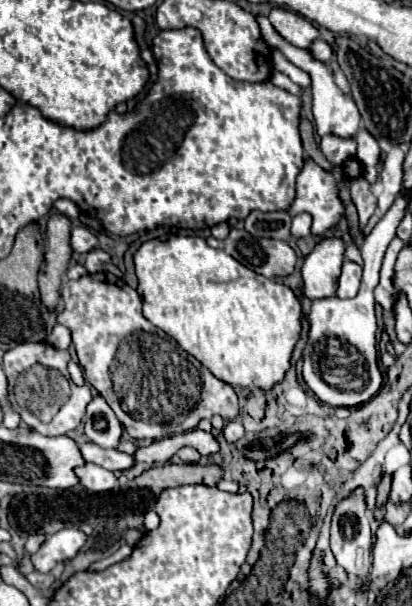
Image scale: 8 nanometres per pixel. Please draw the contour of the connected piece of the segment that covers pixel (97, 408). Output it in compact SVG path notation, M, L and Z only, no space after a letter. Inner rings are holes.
M94 398L86 410L86 436L102 448L118 448L122 440L122 424L104 398Z

